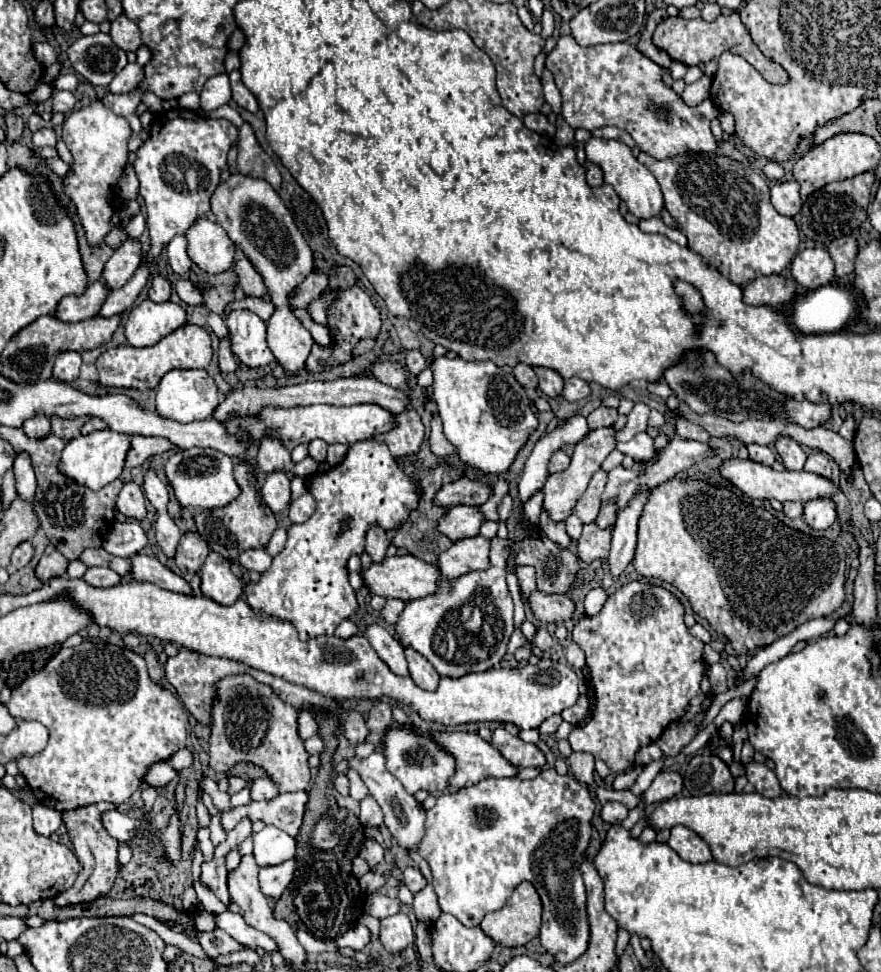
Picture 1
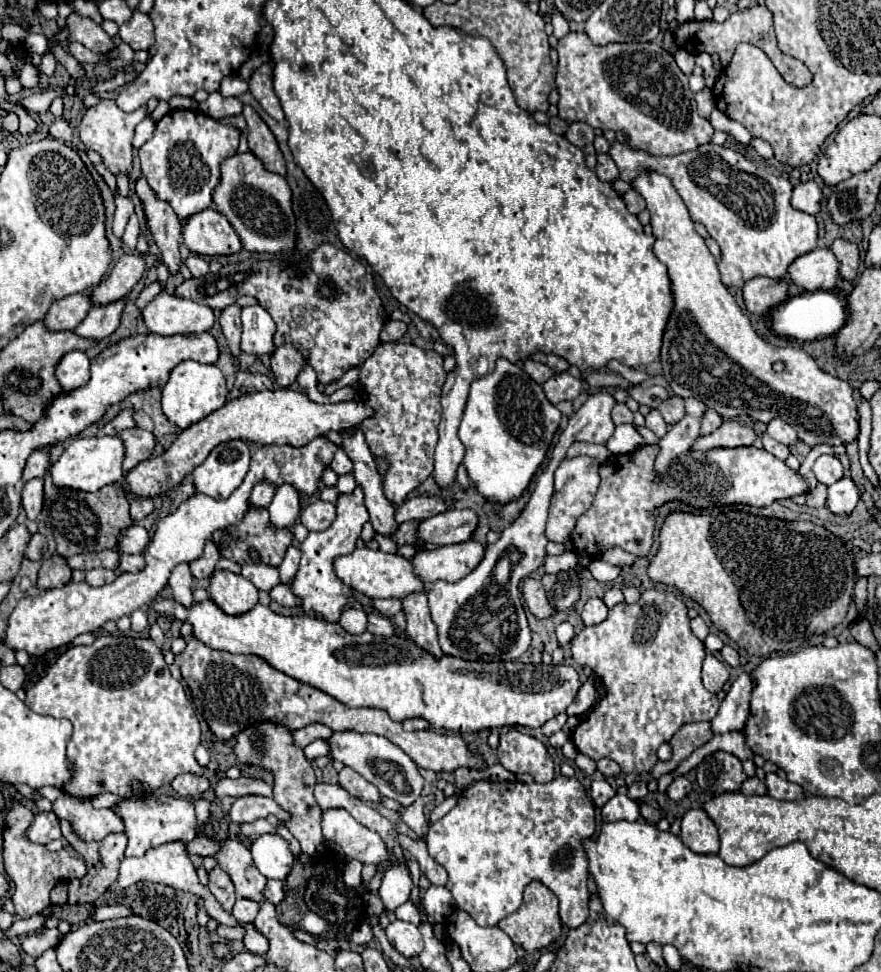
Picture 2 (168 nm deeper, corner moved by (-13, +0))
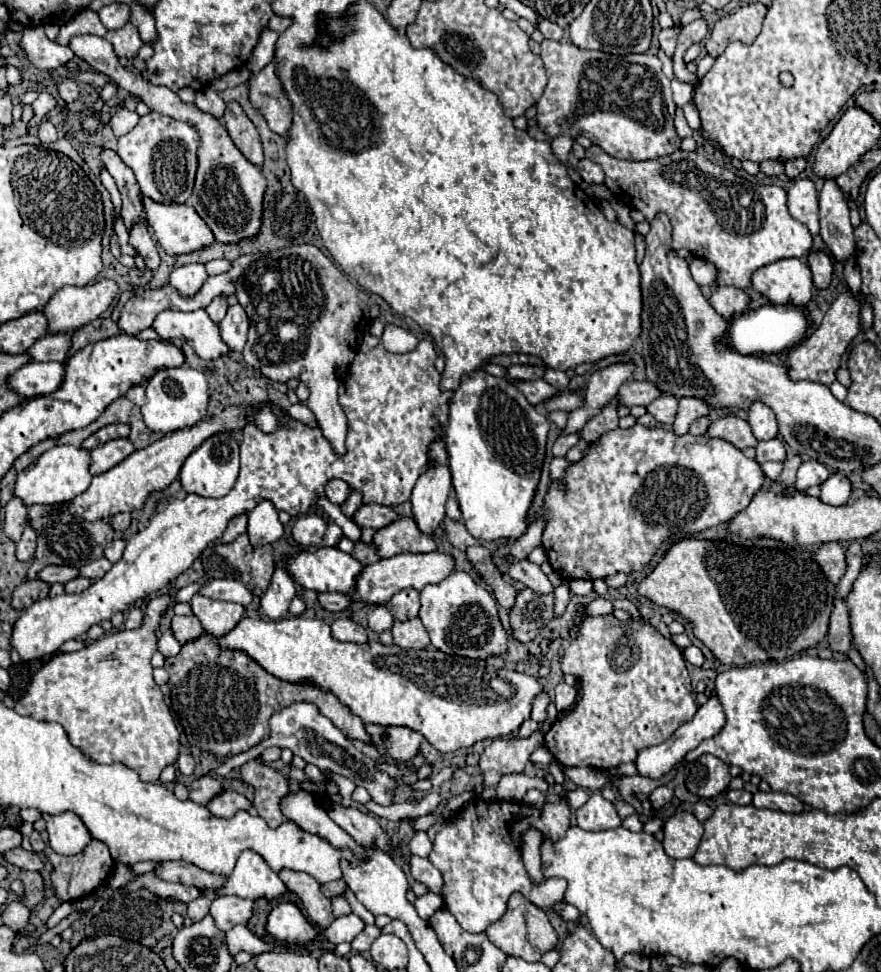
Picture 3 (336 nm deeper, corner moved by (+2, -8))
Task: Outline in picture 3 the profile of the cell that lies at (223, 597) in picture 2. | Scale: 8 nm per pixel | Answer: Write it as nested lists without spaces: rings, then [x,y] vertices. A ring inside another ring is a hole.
[[[196,594],[190,602],[194,616],[200,620],[202,628],[216,638],[226,636],[242,618],[244,618],[244,606],[234,602],[216,602],[210,598],[204,598]]]

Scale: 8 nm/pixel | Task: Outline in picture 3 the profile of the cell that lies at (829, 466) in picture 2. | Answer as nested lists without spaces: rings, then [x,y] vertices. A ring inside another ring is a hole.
[[[806,460],[798,468],[796,486],[800,486],[800,490],[806,490],[810,486],[822,484],[828,476],[830,476],[830,472],[828,472],[828,468],[822,462],[818,462],[818,460]]]

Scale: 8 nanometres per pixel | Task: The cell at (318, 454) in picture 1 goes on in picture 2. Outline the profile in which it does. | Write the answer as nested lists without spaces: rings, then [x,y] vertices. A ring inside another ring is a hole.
[[[339,448],[337,452],[335,452],[335,456],[333,456],[333,460],[331,460],[331,464],[329,464],[337,474],[347,474],[347,472],[351,472],[353,470],[353,466],[351,466],[351,460],[349,460],[349,456],[345,454],[345,450],[343,448]]]

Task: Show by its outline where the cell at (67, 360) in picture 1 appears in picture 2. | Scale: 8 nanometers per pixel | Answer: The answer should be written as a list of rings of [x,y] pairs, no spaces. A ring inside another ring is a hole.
[[[73,350],[69,354],[65,354],[55,370],[59,384],[63,386],[63,390],[75,390],[81,388],[89,382],[89,358],[85,352],[81,350]]]

